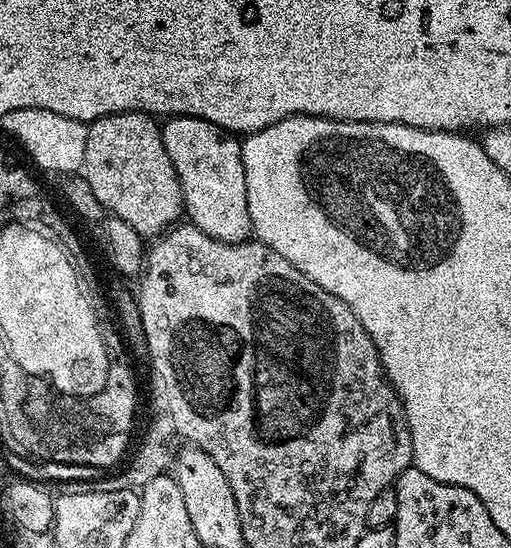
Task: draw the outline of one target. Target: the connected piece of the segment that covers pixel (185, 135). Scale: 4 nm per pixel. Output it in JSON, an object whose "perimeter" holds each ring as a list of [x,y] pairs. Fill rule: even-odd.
{"perimeter":[[[178,115],[169,118],[163,124],[162,141],[166,145],[166,153],[170,153],[170,161],[174,161],[174,169],[180,178],[187,218],[198,229],[202,229],[202,233],[218,241],[249,242],[254,232],[250,221],[250,201],[246,201],[246,169],[242,165],[241,140],[233,132],[224,131],[205,119],[199,119],[193,115]]]}

